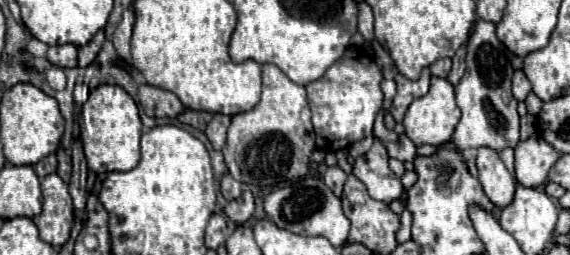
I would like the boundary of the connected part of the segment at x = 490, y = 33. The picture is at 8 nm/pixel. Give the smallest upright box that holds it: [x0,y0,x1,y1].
[452,18,520,152]

